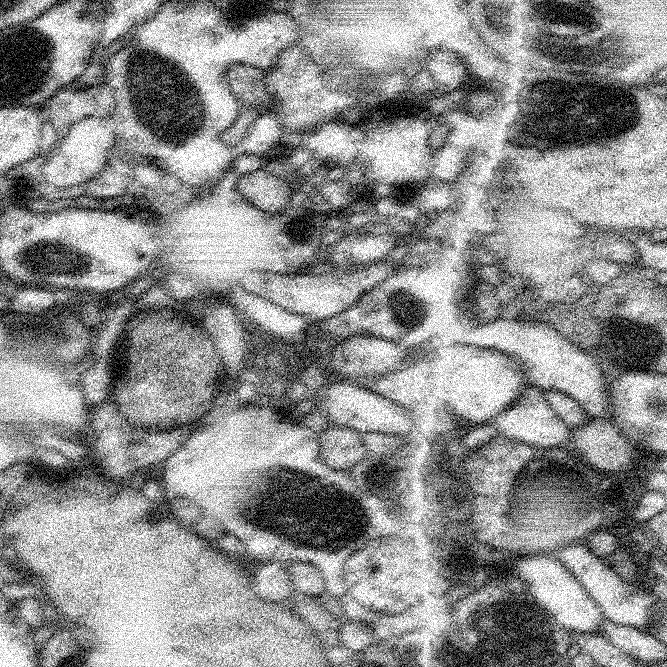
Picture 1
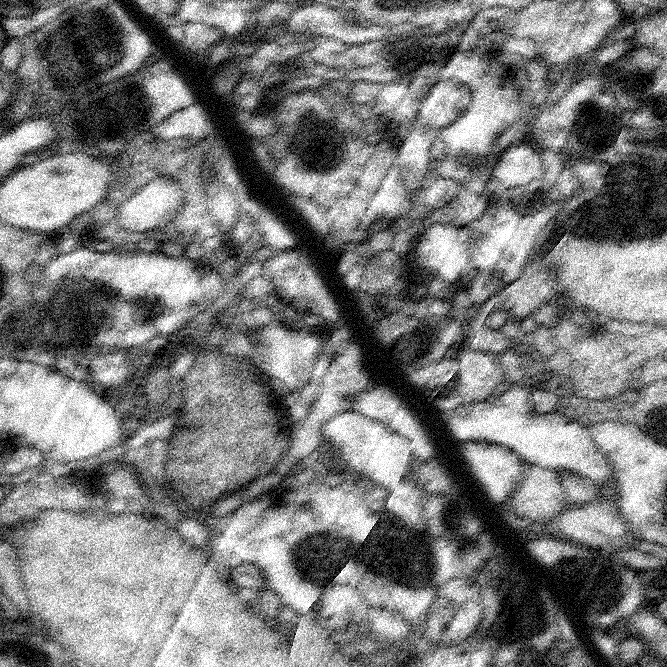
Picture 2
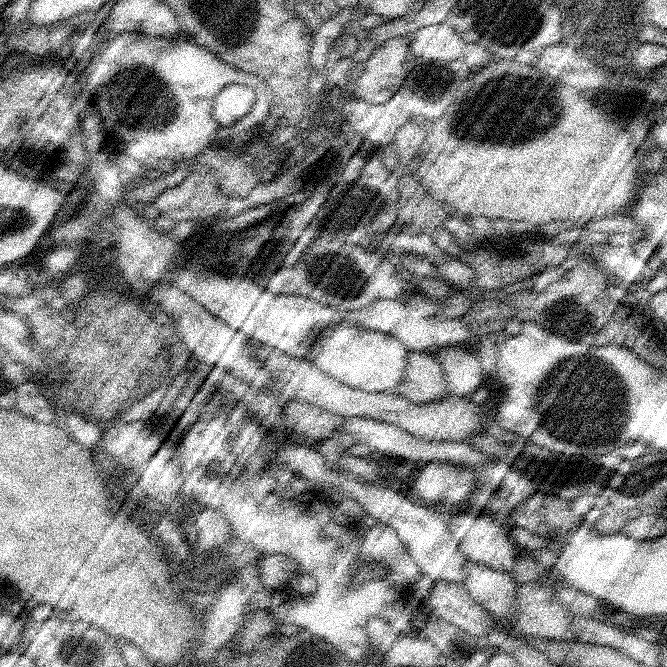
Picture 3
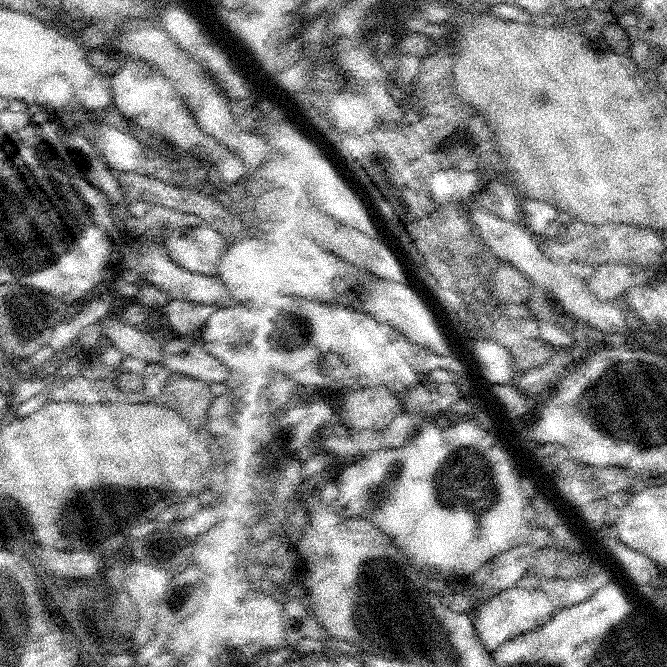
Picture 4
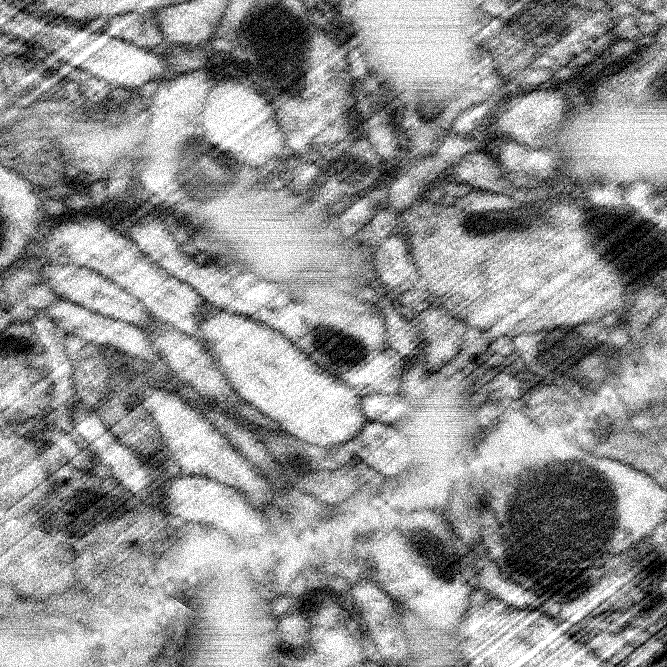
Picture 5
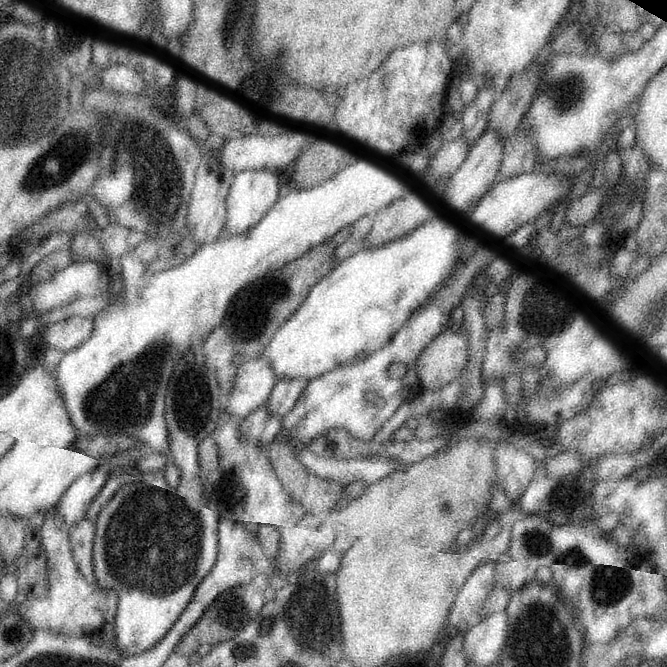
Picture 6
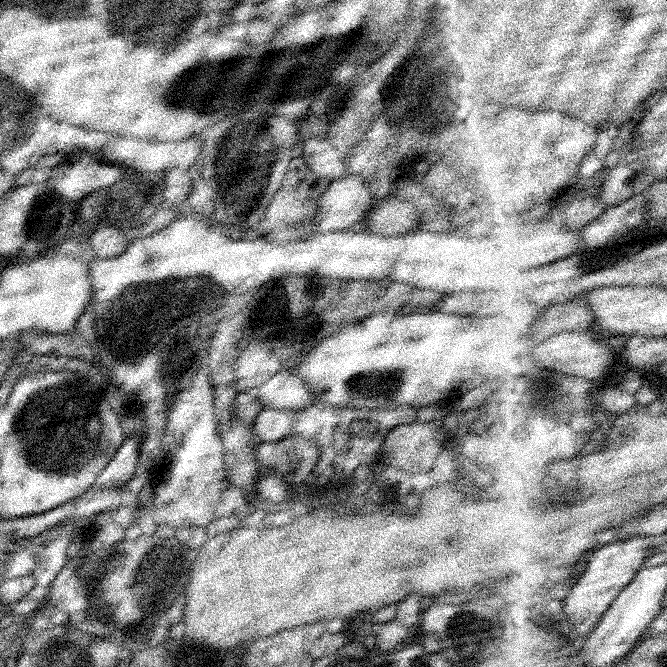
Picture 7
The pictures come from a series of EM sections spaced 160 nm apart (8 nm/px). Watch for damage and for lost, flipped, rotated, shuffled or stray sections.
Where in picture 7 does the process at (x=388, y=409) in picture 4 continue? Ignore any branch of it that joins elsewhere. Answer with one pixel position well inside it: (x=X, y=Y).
(x=413, y=448)

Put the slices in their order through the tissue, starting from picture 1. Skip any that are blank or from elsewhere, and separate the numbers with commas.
1, 2, 3, 4, 5, 6, 7

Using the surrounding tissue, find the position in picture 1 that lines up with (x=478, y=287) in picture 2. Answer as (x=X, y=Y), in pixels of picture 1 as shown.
(x=448, y=181)

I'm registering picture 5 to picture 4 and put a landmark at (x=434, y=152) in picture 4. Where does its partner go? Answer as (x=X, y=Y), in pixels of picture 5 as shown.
(x=120, y=509)

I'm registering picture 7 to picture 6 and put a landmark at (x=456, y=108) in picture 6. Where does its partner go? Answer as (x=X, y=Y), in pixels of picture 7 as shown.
(x=585, y=185)

